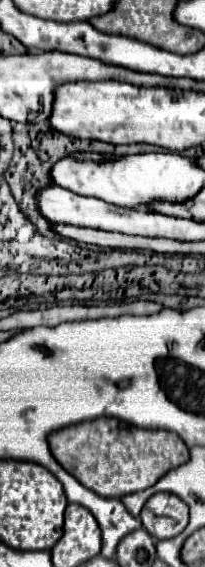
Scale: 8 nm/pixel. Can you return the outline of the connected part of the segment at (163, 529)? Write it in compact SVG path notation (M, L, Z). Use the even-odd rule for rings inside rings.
M155 493L141 511L141 523L157 541L177 537L189 521L187 505L173 493Z

